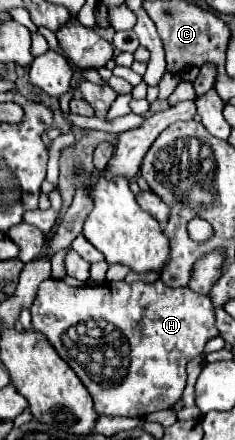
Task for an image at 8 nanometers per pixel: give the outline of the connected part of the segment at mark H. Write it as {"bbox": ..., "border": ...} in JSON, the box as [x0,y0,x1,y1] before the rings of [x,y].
{"bbox":[32,279,216,417],"border":[[[46,279],[44,283],[40,283],[40,289],[36,293],[36,301],[32,303],[32,327],[40,333],[44,333],[48,337],[48,341],[54,345],[54,349],[58,351],[58,355],[74,369],[74,373],[78,375],[78,379],[84,383],[84,387],[88,389],[92,401],[94,401],[94,409],[100,415],[126,415],[126,417],[146,417],[148,413],[154,411],[162,411],[162,409],[170,409],[180,397],[182,391],[186,387],[186,365],[188,361],[200,357],[200,353],[204,351],[204,345],[208,343],[208,339],[212,339],[216,333],[214,327],[214,317],[212,317],[212,303],[208,295],[198,295],[194,291],[190,291],[188,287],[178,287],[172,289],[168,285],[164,285],[160,279],[154,283],[126,283],[126,281],[116,281],[116,283],[108,283],[108,285],[80,285],[80,287],[70,287],[60,279]]]}

